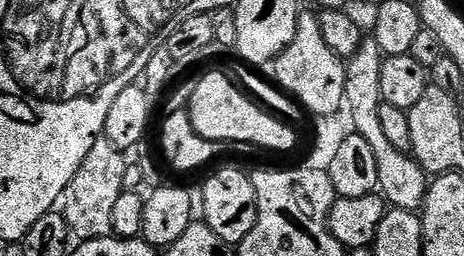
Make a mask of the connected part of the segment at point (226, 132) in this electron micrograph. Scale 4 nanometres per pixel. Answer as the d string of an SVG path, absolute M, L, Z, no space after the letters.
M221 71L207 72L194 85L193 96L189 99L187 110L198 133L208 139L219 141L222 145L250 143L253 147L266 147L269 151L292 152L293 135L290 134L290 130L277 126L272 119L261 114L261 105L252 103L248 99L250 96L237 83L236 85Z

